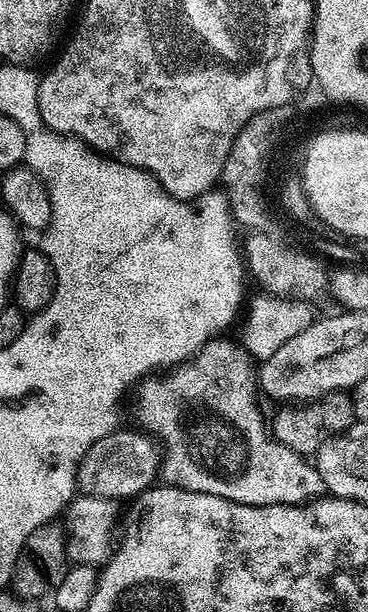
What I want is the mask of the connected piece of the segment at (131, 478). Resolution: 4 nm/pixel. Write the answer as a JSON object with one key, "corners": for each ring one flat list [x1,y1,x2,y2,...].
{"corners":[[115,431,87,450,76,475,76,488,81,495,126,502,141,496,155,483,160,470,159,447,145,433,133,431]]}

